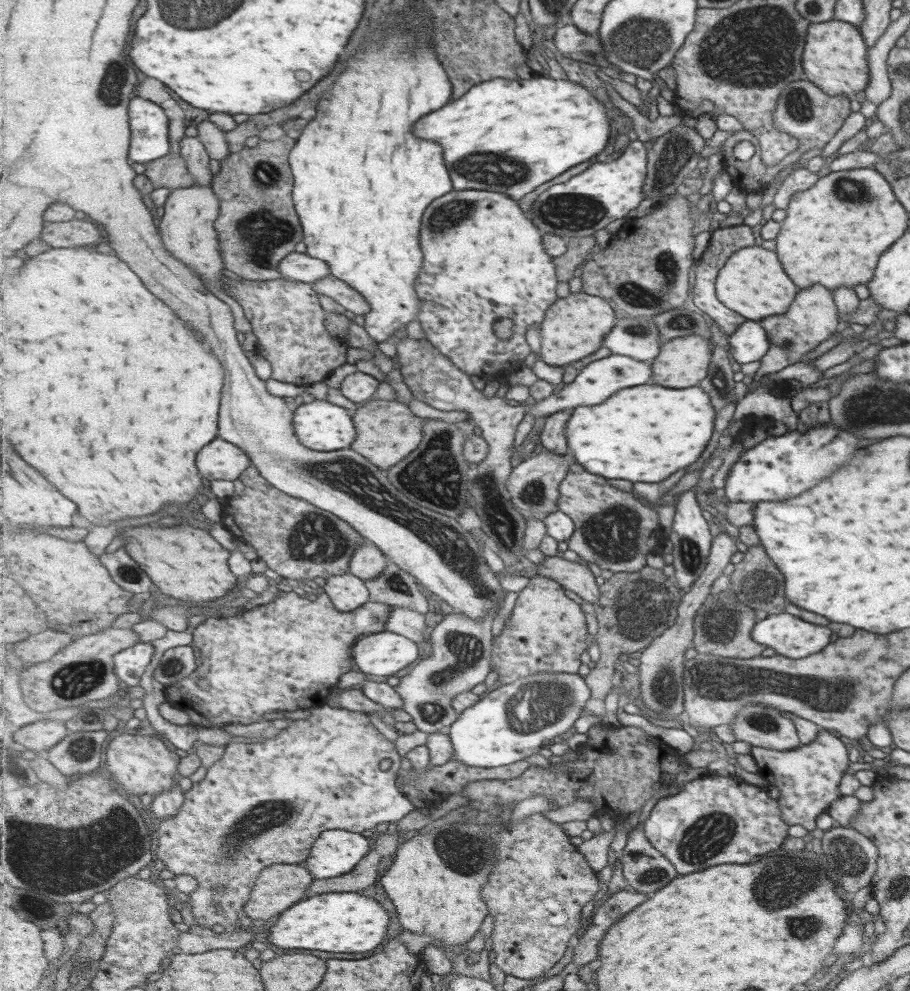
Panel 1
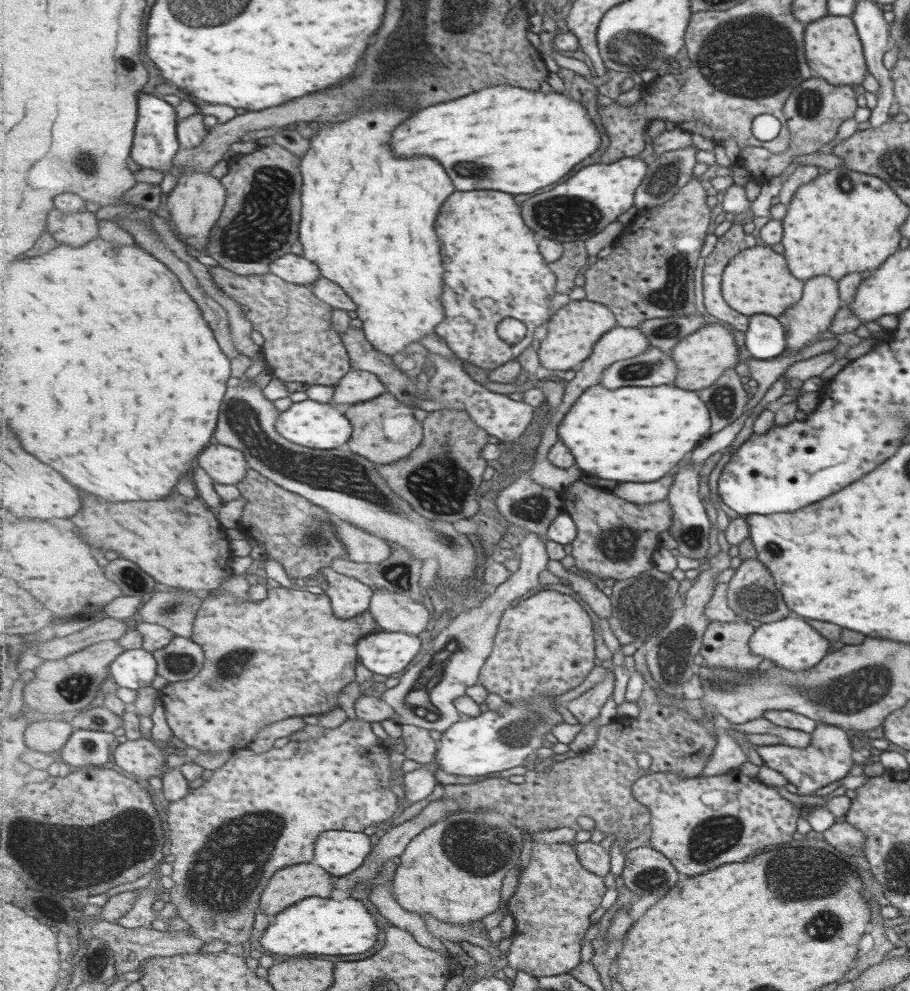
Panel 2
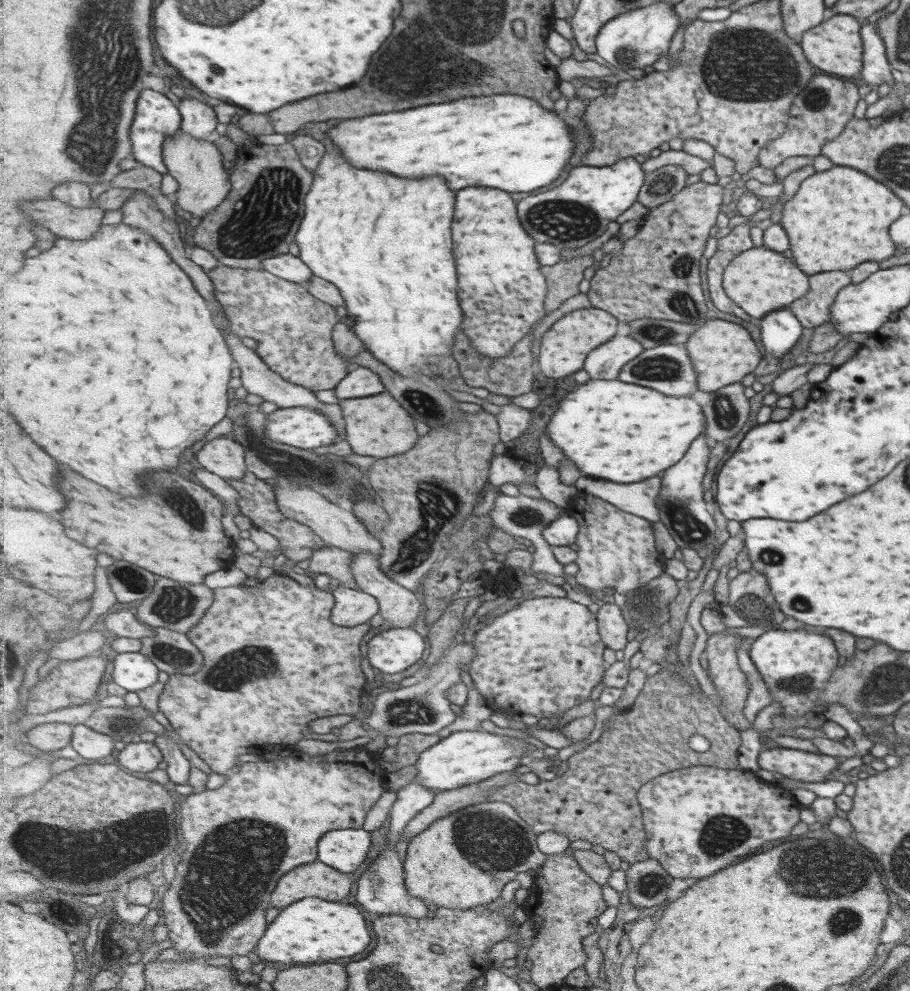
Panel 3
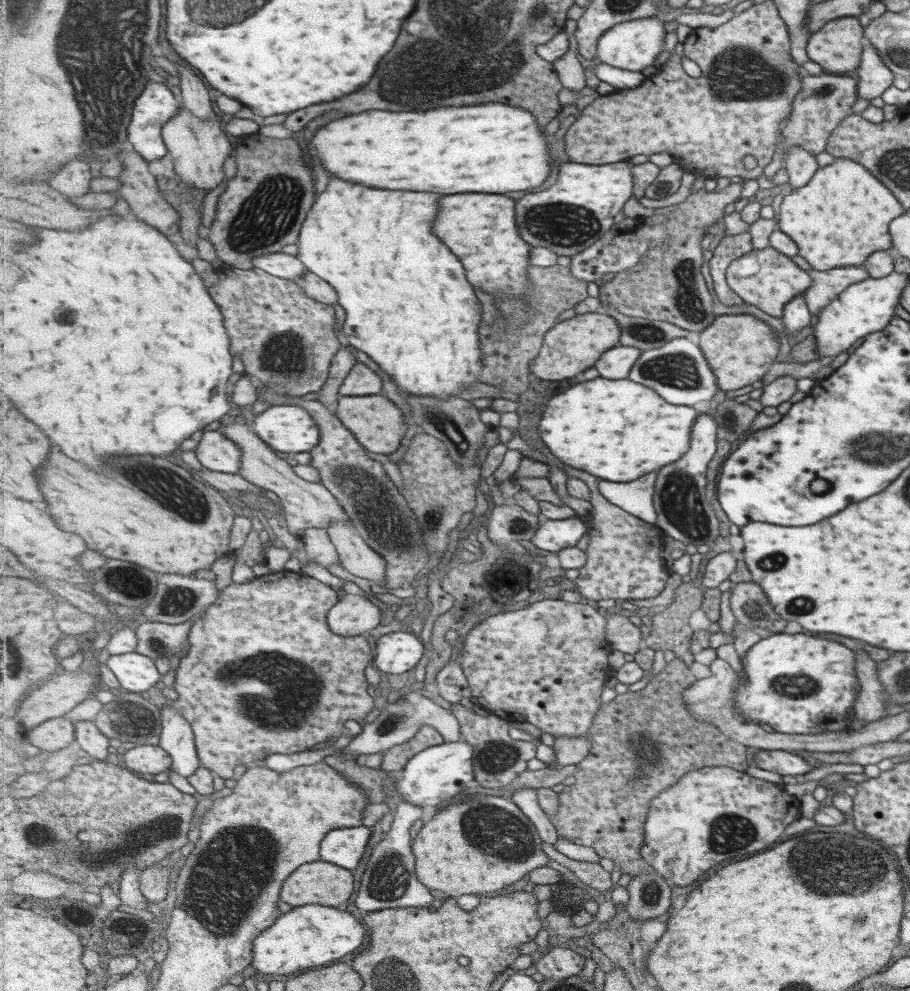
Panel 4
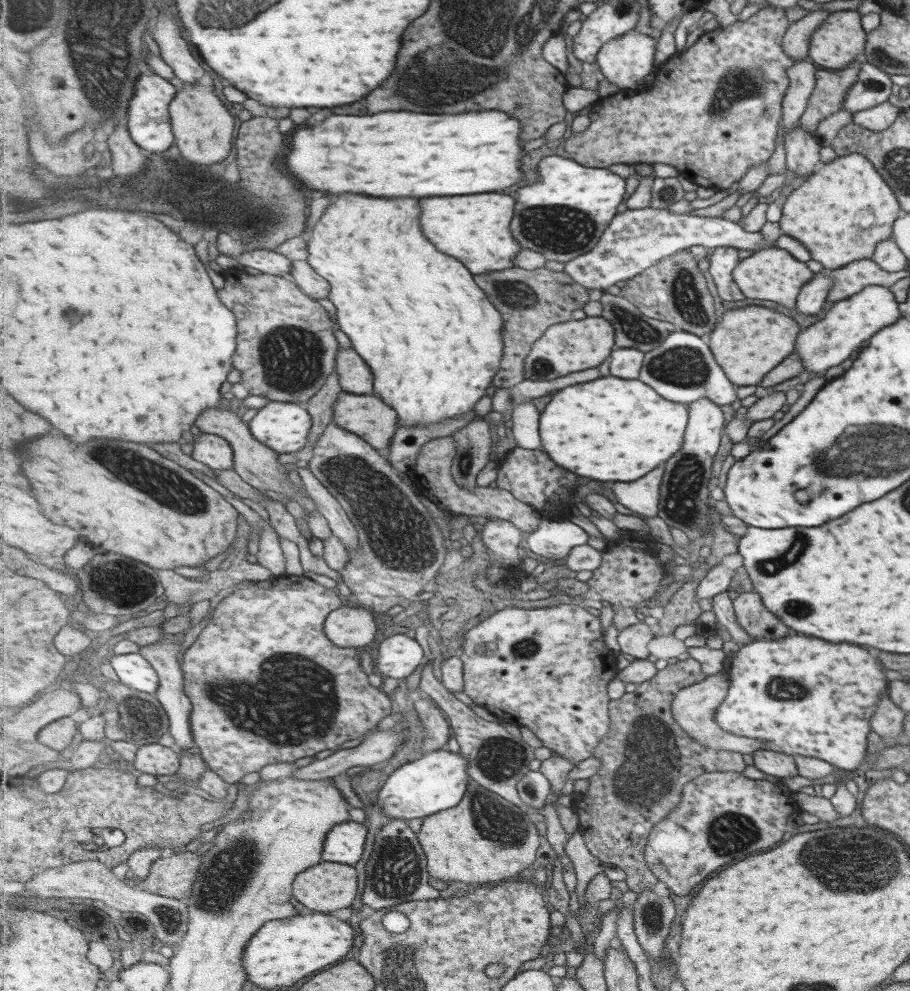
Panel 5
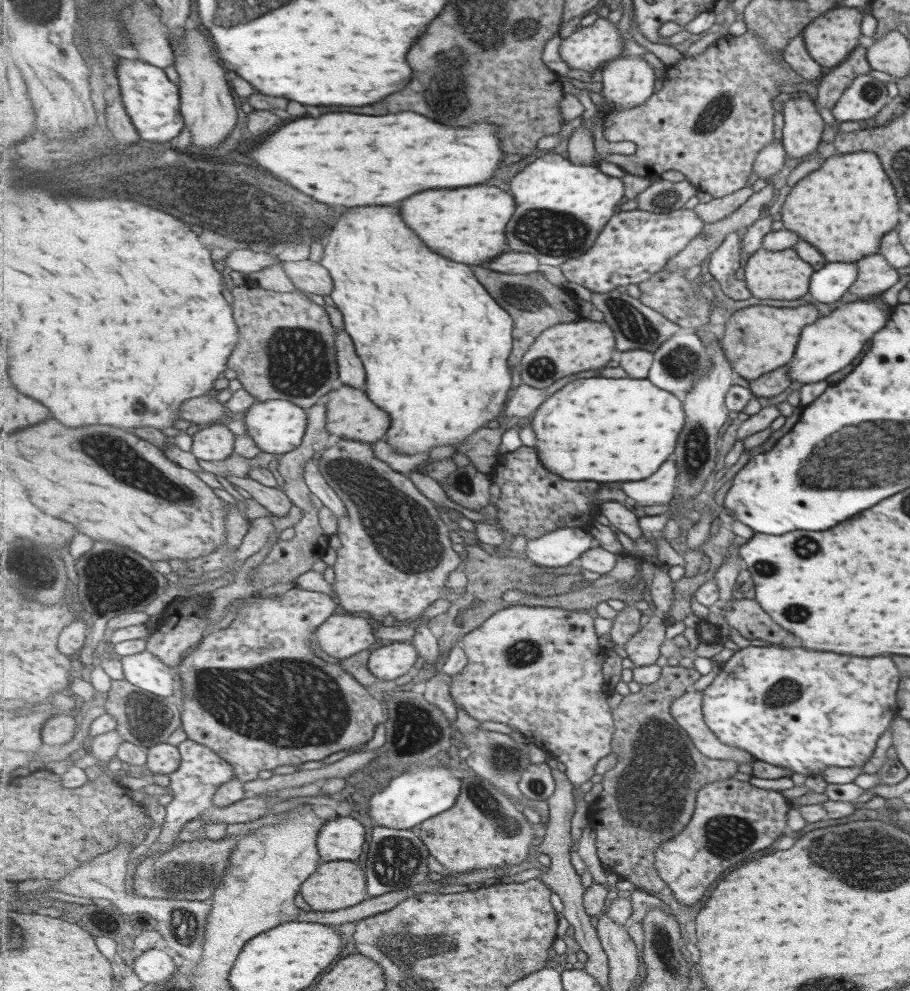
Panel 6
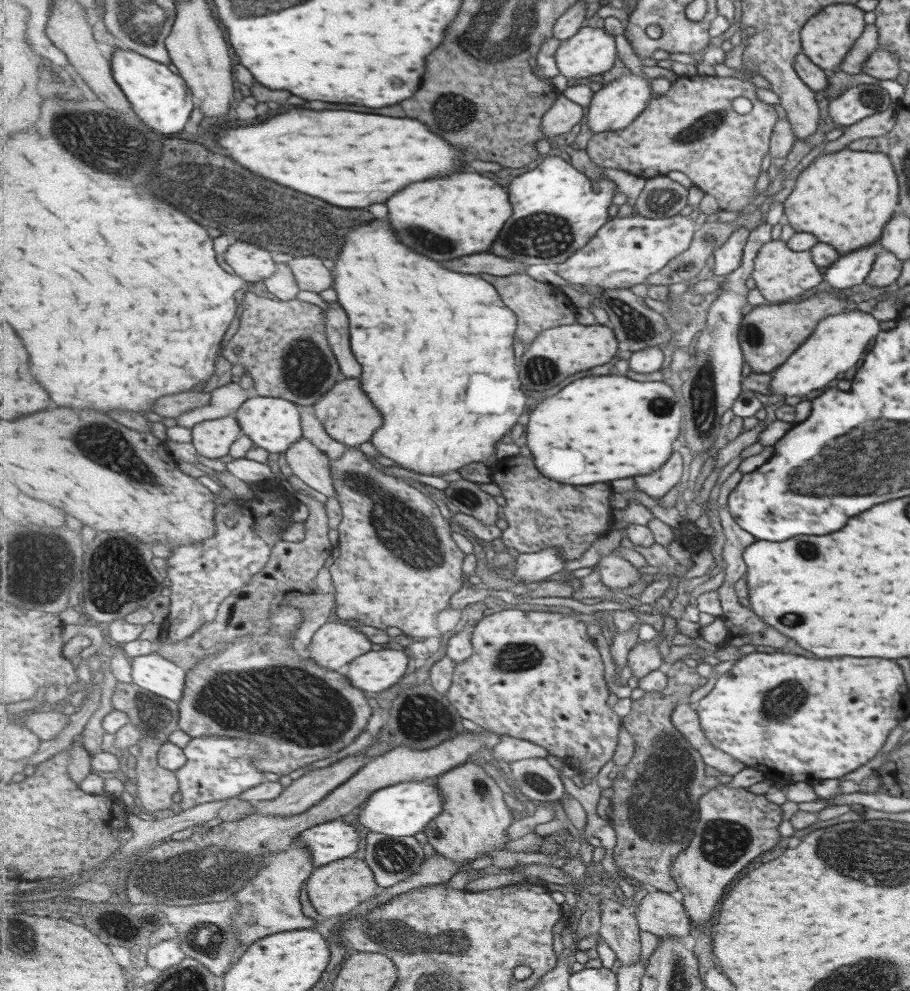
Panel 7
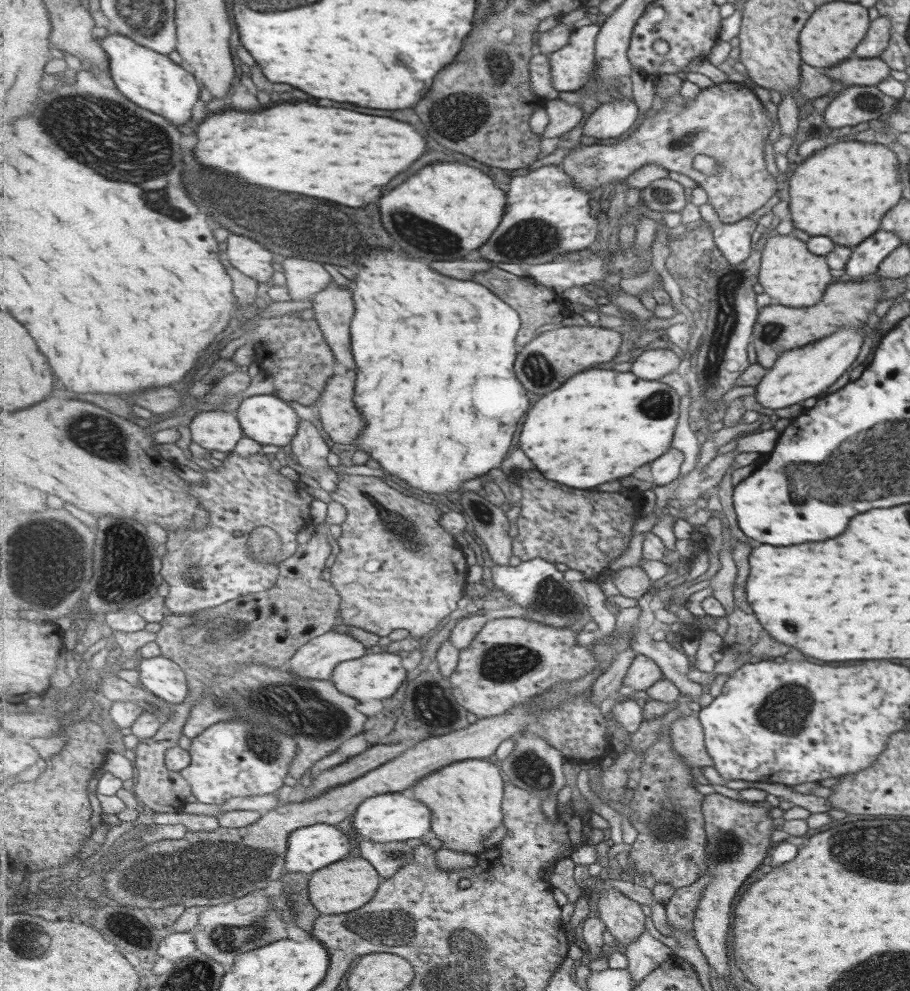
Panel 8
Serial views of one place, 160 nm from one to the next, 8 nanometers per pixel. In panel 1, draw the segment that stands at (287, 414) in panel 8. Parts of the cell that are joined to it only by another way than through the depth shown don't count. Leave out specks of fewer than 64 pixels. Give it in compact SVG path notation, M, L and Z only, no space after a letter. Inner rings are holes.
M310 399L299 406L294 406L295 430L299 440L316 451L331 452L349 449L357 439L358 429L348 408L333 404L327 400Z

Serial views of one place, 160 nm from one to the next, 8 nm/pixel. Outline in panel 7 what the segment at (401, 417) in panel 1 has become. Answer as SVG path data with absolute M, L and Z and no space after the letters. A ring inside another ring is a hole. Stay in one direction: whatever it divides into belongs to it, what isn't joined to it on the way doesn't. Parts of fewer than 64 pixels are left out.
M341 378L322 399L313 405L316 417L324 425L325 432L345 446L358 447L373 439L373 434L383 426L381 412L363 394L358 378Z

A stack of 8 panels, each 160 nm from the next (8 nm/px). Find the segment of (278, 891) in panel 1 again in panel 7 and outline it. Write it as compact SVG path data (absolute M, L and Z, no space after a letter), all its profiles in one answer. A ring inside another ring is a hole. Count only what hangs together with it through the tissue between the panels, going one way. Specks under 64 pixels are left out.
M350 857L316 867L309 878L307 890L309 890L309 896L311 896L315 909L323 918L327 918L353 913L361 902L371 899L381 890L381 887L367 861Z

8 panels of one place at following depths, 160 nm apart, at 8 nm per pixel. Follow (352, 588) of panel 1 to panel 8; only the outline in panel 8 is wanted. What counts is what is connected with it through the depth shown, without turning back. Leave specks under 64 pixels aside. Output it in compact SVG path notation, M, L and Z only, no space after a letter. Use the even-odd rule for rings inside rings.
M329 631L304 644L284 666L303 678L330 680L339 664L370 653L361 640L349 633Z

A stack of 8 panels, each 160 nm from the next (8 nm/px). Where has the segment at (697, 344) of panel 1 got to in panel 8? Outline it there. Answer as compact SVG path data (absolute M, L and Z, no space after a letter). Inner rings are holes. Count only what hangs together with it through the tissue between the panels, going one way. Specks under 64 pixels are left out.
M879 279L866 282L835 282L823 292L822 299L811 307L792 308L772 303L759 308L750 342L754 346L757 364L771 368L778 357L787 351L797 349L829 336L839 327L863 327L869 313L873 311L883 292Z

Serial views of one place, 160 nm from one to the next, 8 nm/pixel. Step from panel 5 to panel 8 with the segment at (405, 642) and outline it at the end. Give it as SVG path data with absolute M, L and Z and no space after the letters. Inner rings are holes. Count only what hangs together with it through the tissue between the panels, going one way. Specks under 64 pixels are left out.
M370 653L355 660L348 660L339 664L332 674L331 680L335 686L347 696L353 696L360 702L368 700L385 700L391 698L409 674L409 662L394 653Z

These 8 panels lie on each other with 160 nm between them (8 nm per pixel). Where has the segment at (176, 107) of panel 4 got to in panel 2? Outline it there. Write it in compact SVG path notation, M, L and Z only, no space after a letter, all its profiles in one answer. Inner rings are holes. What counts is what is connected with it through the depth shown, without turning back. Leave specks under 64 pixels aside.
M141 94L139 96L139 122L134 136L134 147L132 148L132 160L143 168L155 168L165 171L162 182L162 192L170 193L177 186L179 177L169 172L177 152L179 152L178 139L178 112L165 100Z

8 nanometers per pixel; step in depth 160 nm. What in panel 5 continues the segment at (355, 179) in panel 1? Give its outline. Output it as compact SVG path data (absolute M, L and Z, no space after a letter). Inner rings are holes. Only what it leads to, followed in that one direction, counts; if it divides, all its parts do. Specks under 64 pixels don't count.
M339 196L315 226L308 244L310 265L331 284L329 299L339 312L341 330L375 372L375 392L399 414L399 426L415 427L471 412L493 386L506 351L502 313L477 286L463 262L439 252L423 236L419 216L417 198Z

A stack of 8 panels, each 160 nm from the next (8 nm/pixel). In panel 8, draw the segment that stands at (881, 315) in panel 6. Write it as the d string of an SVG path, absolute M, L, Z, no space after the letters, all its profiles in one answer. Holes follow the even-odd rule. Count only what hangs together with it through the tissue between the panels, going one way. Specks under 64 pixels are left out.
M839 327L833 334L824 336L806 346L787 351L778 357L778 360L754 386L754 397L763 408L785 408L797 404L805 398L817 396L825 388L829 388L859 356L861 346L861 330L863 327Z

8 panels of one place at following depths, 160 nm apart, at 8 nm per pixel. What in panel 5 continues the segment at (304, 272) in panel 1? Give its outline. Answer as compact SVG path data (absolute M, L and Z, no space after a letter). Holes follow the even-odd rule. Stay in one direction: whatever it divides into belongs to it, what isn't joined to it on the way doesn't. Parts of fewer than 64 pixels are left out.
M255 249L241 253L235 259L243 267L254 268L269 275L290 277L290 272L294 268L294 261L284 254L279 254L273 250Z

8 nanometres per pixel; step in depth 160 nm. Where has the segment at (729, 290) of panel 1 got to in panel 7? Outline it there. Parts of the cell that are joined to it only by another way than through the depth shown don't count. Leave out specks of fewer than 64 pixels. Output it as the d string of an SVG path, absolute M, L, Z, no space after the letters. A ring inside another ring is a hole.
M771 239L760 246L754 258L750 278L753 279L755 288L767 303L785 303L796 300L805 290L811 290L821 282L821 274L817 270L811 253L790 249L781 239Z

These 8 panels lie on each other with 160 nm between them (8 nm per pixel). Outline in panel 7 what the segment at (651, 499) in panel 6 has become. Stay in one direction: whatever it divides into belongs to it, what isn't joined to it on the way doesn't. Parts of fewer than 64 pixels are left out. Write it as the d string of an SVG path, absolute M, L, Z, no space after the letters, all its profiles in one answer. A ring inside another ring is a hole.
M675 451L670 456L671 460L667 460L667 464L663 464L663 468L659 468L659 472L653 472L651 476L637 476L638 490L643 490L651 498L661 498L668 490L671 490L679 480L683 466L681 465L681 456Z

